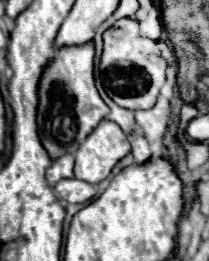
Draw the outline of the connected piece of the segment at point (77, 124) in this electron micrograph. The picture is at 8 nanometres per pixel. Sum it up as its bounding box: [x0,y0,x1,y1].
[37,42,109,160]

